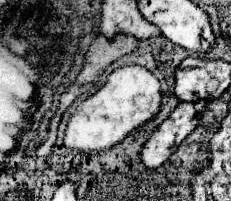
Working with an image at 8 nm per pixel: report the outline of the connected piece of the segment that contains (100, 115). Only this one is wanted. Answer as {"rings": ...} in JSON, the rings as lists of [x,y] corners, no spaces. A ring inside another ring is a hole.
{"rings":[[[124,65],[124,67],[118,67],[114,69],[106,83],[94,93],[94,95],[88,95],[78,107],[76,111],[72,113],[72,117],[68,119],[68,125],[66,125],[66,131],[64,131],[64,147],[66,149],[76,149],[76,151],[104,151],[116,143],[120,143],[130,131],[134,131],[136,127],[140,127],[142,123],[146,123],[148,119],[152,119],[158,109],[160,109],[160,83],[158,79],[144,67],[140,65]]]}

